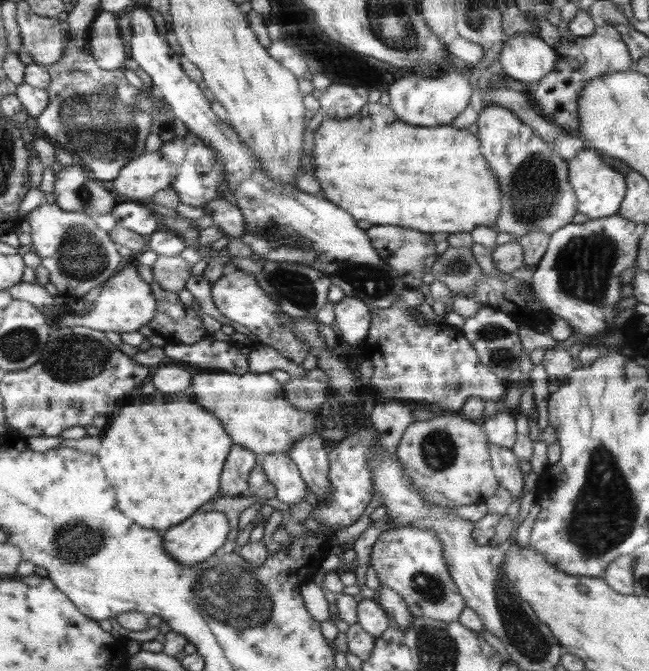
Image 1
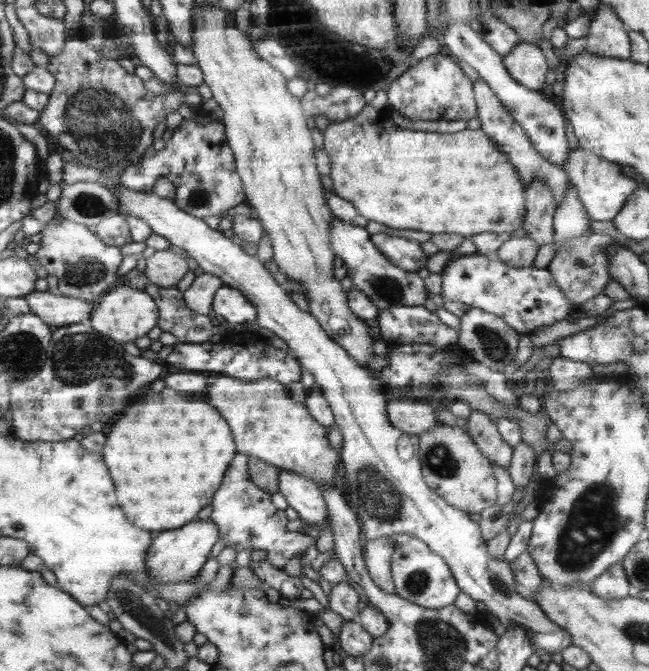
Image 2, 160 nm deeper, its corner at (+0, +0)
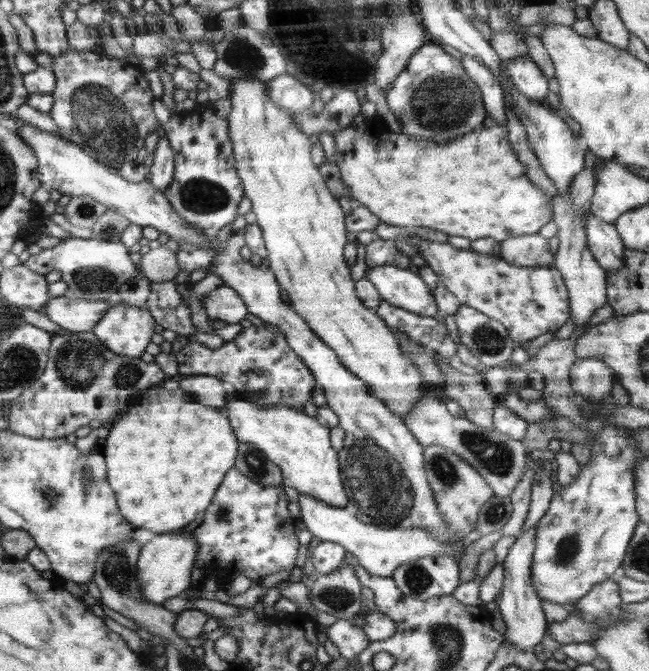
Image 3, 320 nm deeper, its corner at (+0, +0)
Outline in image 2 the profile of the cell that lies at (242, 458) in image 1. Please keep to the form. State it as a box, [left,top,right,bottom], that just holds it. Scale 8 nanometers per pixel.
[209,453,314,569]

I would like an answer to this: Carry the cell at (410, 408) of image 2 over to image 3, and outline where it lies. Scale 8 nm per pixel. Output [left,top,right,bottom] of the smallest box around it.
[401,394,526,497]

